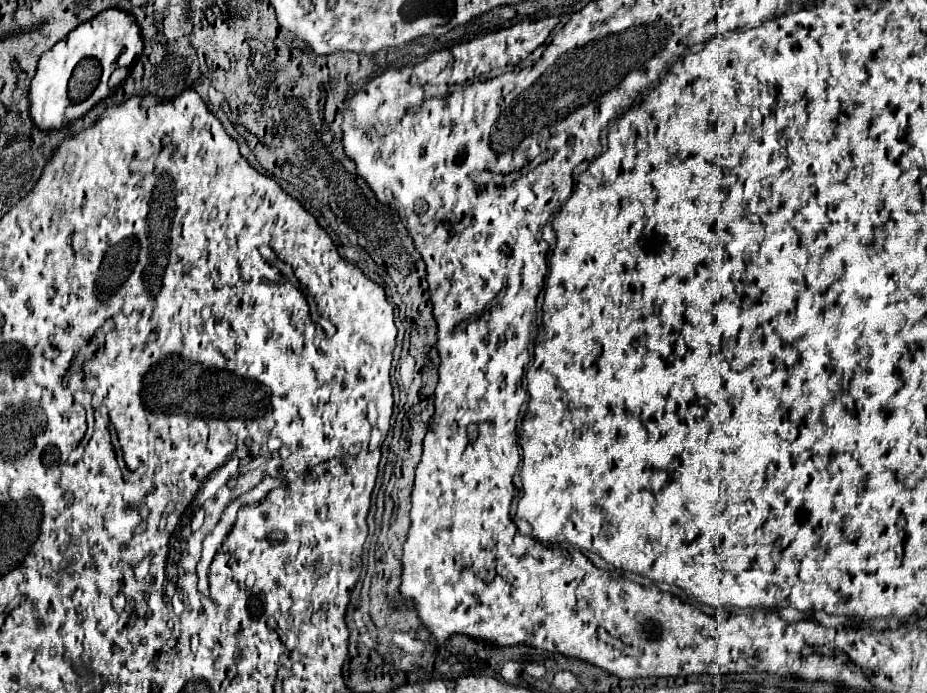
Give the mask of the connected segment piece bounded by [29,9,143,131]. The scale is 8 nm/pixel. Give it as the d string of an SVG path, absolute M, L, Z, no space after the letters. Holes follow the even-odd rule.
M107 9L107 11L99 13L97 17L93 17L91 21L85 21L83 25L73 29L65 39L61 39L57 45L53 45L39 59L37 73L35 73L35 77L31 81L31 87L29 87L29 117L31 117L33 125L41 131L55 131L55 129L63 129L69 123L81 119L101 99L109 97L107 81L109 81L111 73L117 67L131 67L135 63L135 59L141 55L141 51L143 51L141 29L135 23L135 19L129 13L121 11L121 9ZM87 57L97 59L99 65L101 65L99 85L95 87L95 91L91 93L91 97L87 101L71 103L71 99L67 95L69 77L71 77L75 65L81 59L87 59Z

